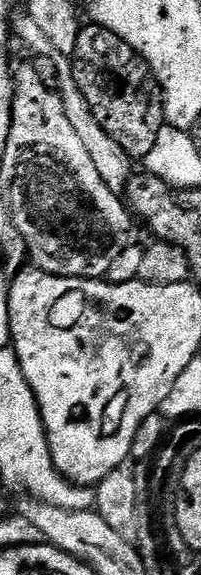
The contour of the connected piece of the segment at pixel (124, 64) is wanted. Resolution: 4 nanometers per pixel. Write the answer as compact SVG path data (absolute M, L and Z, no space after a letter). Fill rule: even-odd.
M90 22L78 33L76 50L72 57L76 86L88 102L96 122L131 158L145 158L156 146L156 134L164 127L162 90L145 60L112 30Z

